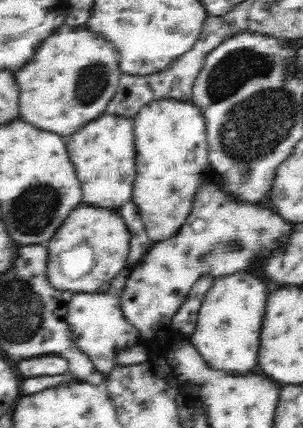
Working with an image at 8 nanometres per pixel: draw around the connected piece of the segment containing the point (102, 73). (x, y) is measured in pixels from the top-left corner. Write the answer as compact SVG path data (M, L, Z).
M65 23L50 35L38 47L36 53L26 65L16 71L16 81L20 87L20 117L38 129L46 129L52 133L72 135L84 123L100 117L106 111L106 105L115 96L120 85L123 71L120 69L120 52L110 44L106 36L90 30L90 25L72 27Z

